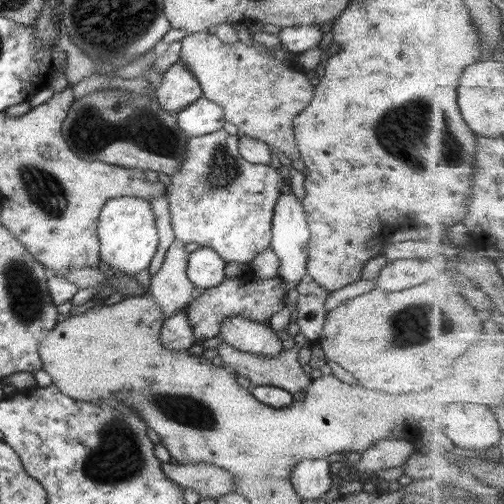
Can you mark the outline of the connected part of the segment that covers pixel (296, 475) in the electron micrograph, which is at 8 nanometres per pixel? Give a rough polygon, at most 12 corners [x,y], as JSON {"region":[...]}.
{"region":[[330,462],[293,465],[290,484],[301,500],[323,499],[332,486]]}

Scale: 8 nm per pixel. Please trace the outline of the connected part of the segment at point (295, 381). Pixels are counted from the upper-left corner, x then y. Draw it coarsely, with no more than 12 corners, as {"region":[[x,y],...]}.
{"region":[[225,341],[214,349],[251,387],[269,385],[289,394],[311,380],[296,360],[307,344],[275,357],[241,352]]}

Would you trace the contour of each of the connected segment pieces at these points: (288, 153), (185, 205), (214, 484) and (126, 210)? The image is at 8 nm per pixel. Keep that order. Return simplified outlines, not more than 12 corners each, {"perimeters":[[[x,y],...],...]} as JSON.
{"perimeters":[[[185,36],[179,61],[239,135],[300,158],[313,98],[249,37]],[[222,128],[192,136],[166,199],[174,238],[226,263],[267,248],[289,187]],[[160,463],[199,499],[236,492],[233,475],[211,463]],[[119,196],[97,221],[99,258],[130,277],[157,246],[149,201]]]}

